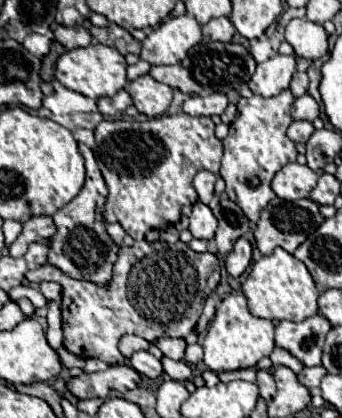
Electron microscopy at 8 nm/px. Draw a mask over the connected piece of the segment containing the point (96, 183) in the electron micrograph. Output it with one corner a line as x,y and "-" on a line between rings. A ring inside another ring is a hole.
79,144
79,150
85,158
87,180
85,180
83,190
53,216
57,234
53,234
53,238
49,240
47,264
57,266
63,274
69,274
69,278
97,282
99,286
109,286
113,266
117,262
117,254
119,254
121,246
113,242
113,238
107,234
107,228
105,228
103,206
105,206
105,198
107,198
107,186
99,172
95,156
85,144

